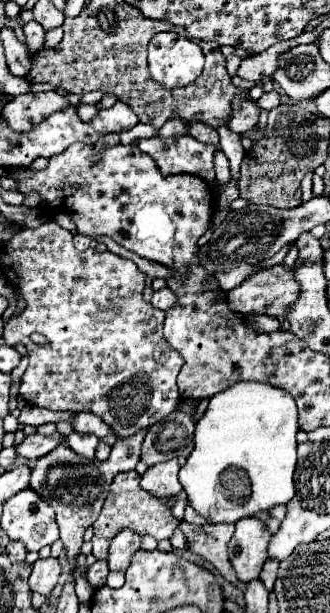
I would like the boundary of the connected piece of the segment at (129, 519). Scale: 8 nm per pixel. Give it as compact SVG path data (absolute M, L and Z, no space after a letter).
M135 470L131 472L121 472L115 476L109 496L103 504L103 510L99 514L99 518L93 524L93 556L97 560L107 560L107 550L111 546L113 536L117 536L117 532L121 532L121 528L131 528L137 534L149 534L155 540L169 540L173 530L181 524L181 520L177 520L169 506L165 502L161 502L155 496L149 496L141 486L139 486L139 474Z

